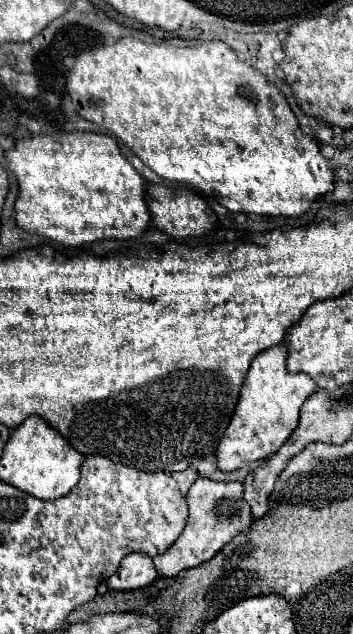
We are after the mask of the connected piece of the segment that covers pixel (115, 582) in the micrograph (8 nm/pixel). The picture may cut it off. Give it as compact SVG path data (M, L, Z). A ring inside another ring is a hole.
M129 553L115 575L111 575L107 579L107 587L109 589L119 589L119 591L127 591L127 589L139 589L145 587L147 583L153 583L157 579L157 571L153 565L153 559L147 553Z

